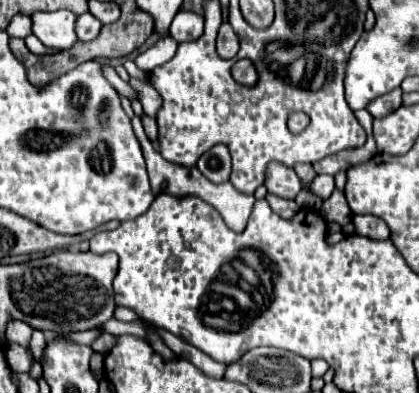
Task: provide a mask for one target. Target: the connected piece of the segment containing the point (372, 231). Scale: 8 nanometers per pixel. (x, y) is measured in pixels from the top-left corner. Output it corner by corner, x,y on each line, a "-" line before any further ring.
352,215
352,223
358,235
368,237
368,239
388,239
390,237
390,229
388,225
380,219
380,217
372,217
372,215

